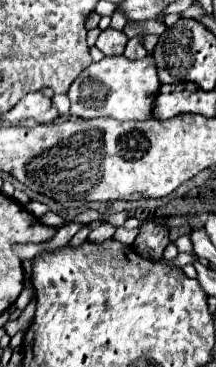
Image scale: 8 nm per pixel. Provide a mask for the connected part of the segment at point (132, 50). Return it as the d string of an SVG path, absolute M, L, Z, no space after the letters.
M132 38L132 40L128 40L128 44L126 44L126 50L124 50L124 56L128 58L128 60L138 60L138 58L146 58L146 50L144 50L144 46L142 46L142 38Z

